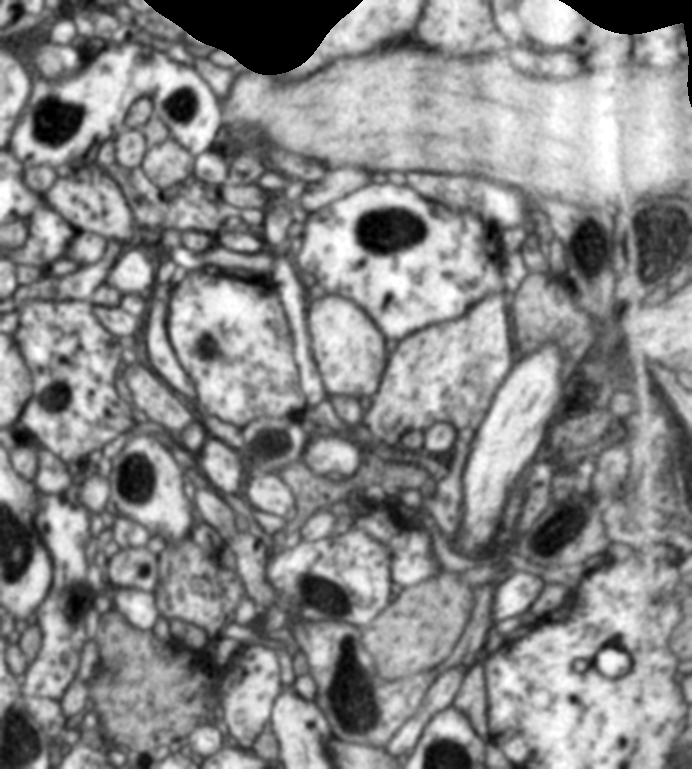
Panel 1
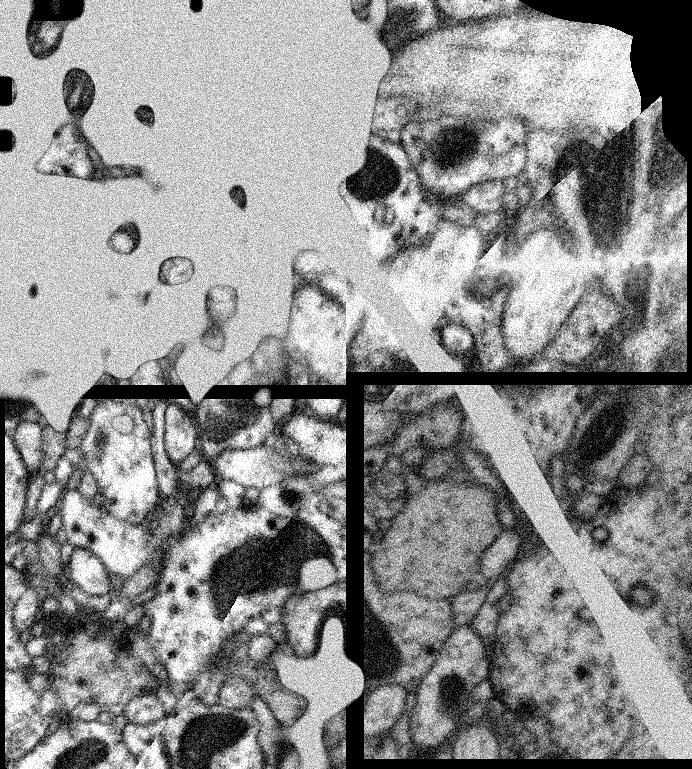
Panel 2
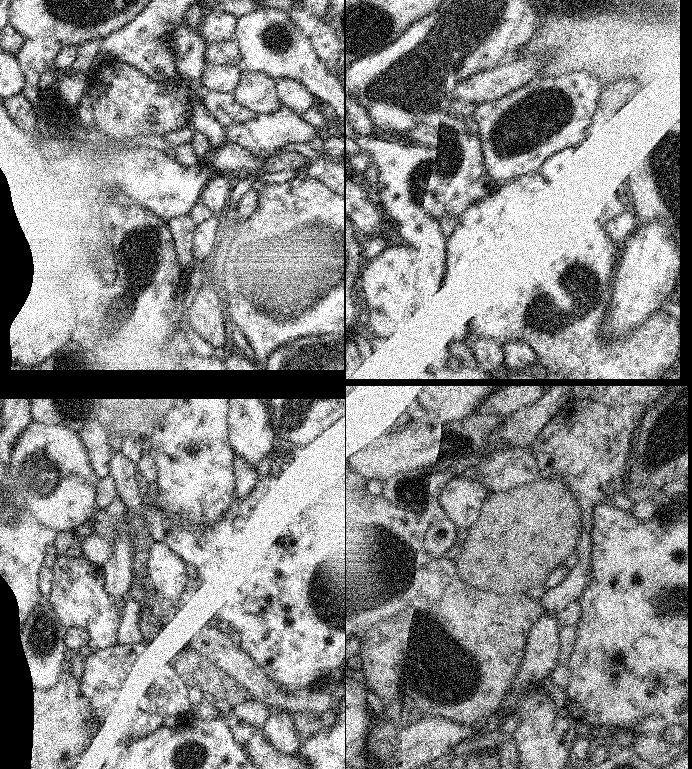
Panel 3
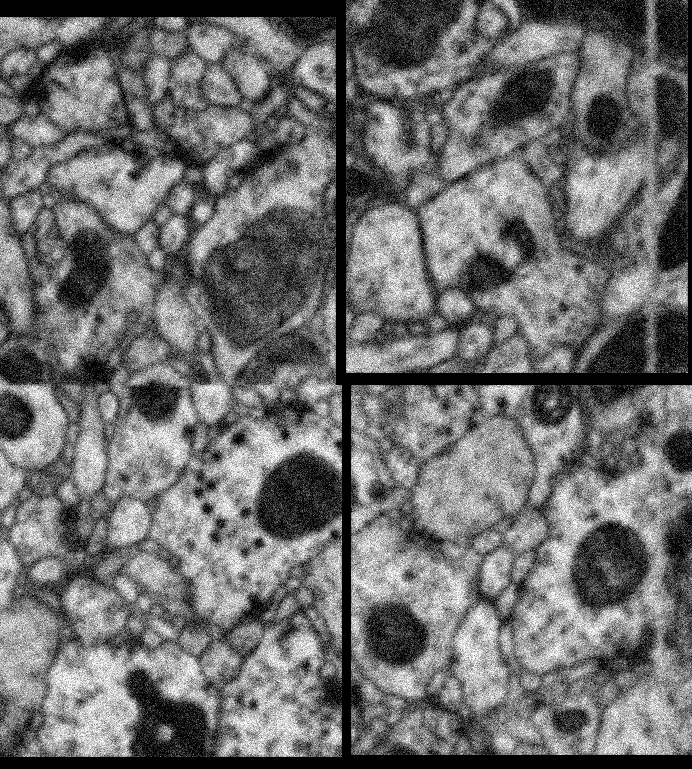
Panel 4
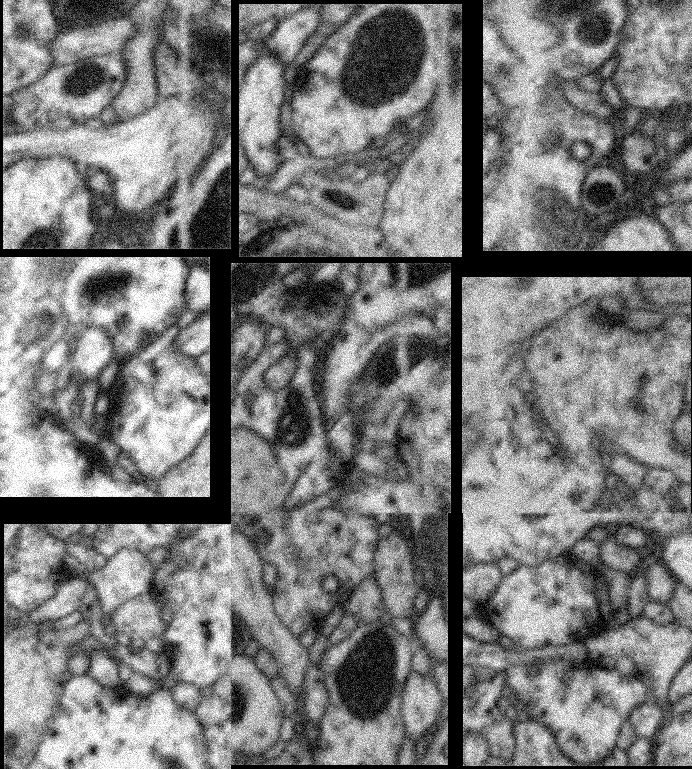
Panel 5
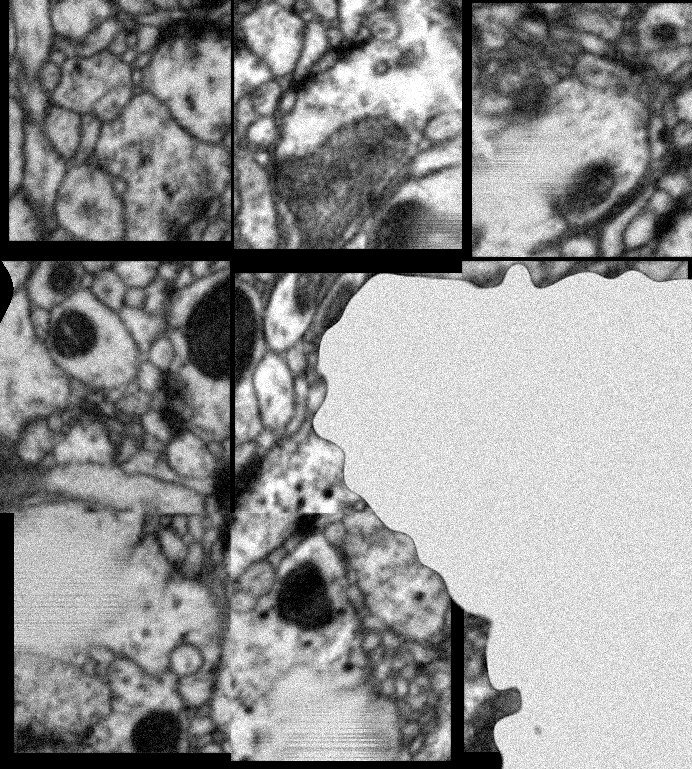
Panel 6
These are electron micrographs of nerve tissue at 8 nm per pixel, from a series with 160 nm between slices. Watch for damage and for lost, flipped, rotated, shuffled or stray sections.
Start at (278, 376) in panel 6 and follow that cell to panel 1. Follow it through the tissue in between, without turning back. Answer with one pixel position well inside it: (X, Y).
(220, 464)

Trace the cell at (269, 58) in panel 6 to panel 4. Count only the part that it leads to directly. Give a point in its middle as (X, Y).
(198, 135)

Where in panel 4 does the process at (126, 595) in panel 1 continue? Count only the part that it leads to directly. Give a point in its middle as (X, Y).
(128, 523)

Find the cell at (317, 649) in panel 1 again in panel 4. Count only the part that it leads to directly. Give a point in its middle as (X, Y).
(397, 600)

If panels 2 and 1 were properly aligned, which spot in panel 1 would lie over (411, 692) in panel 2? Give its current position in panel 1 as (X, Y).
(412, 757)

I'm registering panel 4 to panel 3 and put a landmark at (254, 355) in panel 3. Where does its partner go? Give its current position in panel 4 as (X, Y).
(222, 357)

